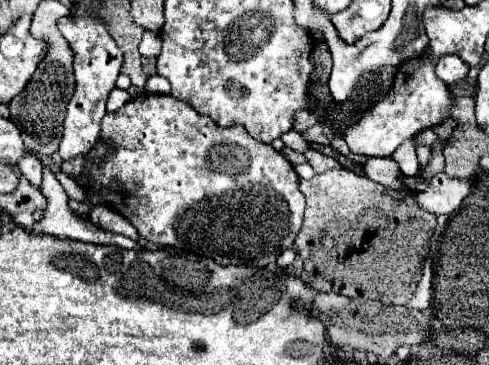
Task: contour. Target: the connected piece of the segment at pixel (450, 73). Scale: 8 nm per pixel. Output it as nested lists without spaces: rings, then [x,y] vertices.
[[[442,55],[436,61],[436,75],[446,83],[452,85],[458,79],[464,79],[468,75],[470,67],[458,57],[458,55]]]

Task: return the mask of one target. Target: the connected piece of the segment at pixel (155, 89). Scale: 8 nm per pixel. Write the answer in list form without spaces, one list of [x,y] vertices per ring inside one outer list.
[[[154,75],[146,81],[146,87],[144,87],[148,93],[170,93],[170,83],[168,79],[160,77],[160,75]]]

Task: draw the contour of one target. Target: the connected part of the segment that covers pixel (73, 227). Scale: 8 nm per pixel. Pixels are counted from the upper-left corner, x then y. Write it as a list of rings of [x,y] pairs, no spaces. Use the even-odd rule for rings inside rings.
[[[44,167],[44,181],[42,181],[40,189],[44,189],[44,195],[48,197],[48,209],[44,211],[44,219],[40,223],[36,223],[30,231],[78,239],[78,241],[86,241],[86,243],[118,245],[122,249],[140,249],[140,245],[136,241],[132,241],[124,235],[114,235],[114,233],[102,231],[96,225],[88,227],[88,221],[78,221],[74,217],[74,213],[68,209],[68,197],[50,167]]]

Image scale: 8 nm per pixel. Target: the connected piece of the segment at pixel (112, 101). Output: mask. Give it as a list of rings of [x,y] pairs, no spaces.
[[[115,87],[108,96],[106,109],[107,112],[114,112],[120,109],[131,99],[127,91]]]

